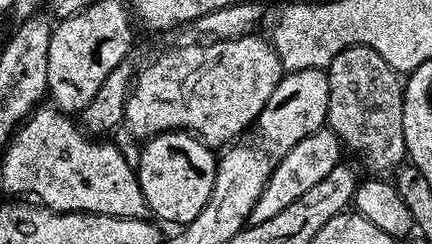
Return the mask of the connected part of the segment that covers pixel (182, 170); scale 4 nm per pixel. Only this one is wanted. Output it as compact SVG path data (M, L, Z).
M162 132L159 136L151 136L145 141L142 153L136 159L136 171L140 190L144 194L144 202L151 213L155 212L159 216L159 221L167 220L174 226L185 226L204 210L208 198L212 194L214 185L214 175L218 169L218 160L215 153L206 144L198 139L197 135L189 132Z

